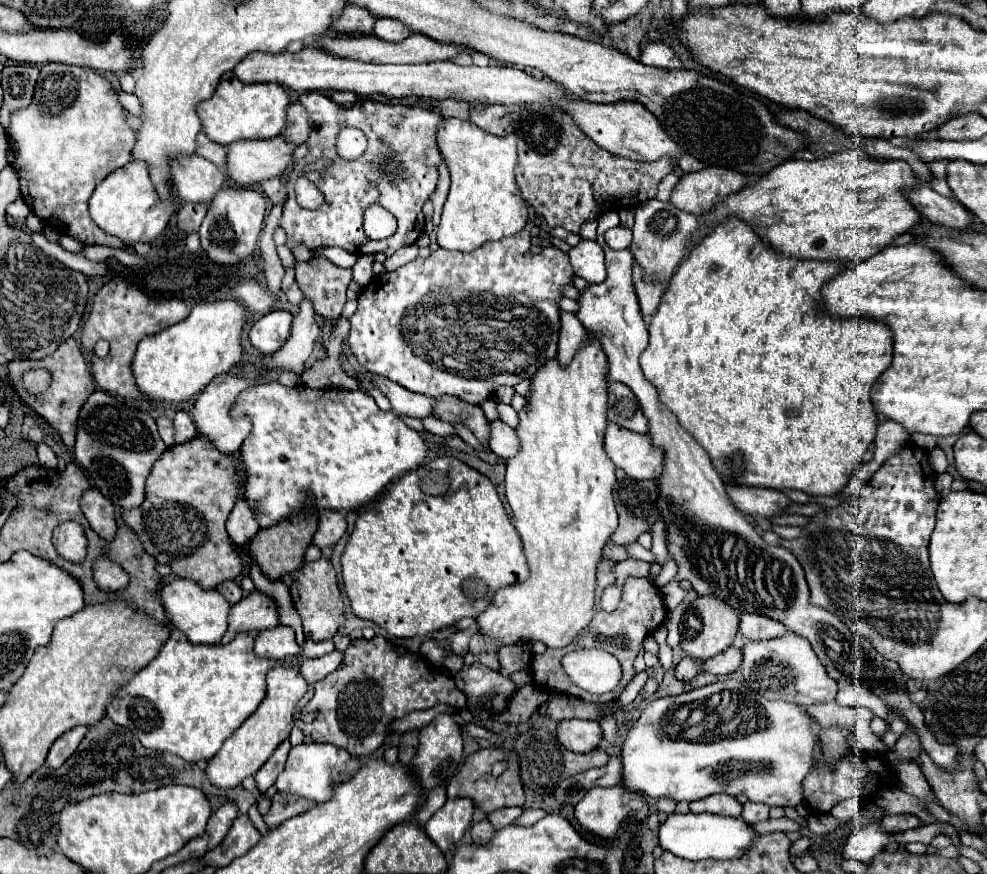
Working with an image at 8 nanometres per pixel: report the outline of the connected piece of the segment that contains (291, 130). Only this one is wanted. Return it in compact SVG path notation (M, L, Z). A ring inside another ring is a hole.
M296 101L288 105L288 121L286 121L286 129L282 131L280 137L284 137L286 141L294 143L294 145L302 145L308 139L308 115L304 111L304 107Z

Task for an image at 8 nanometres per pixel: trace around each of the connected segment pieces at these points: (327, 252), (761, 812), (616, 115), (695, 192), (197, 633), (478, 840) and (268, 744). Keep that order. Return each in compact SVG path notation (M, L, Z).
M324 247L324 249L316 251L316 255L330 259L338 267L354 267L354 263L358 259L354 253L348 253L344 249L340 249L340 247Z
M748 801L748 803L744 805L744 809L742 809L742 819L744 819L746 823L758 823L758 821L764 821L764 819L768 819L768 809L770 809L768 805Z
M570 101L564 103L562 107L568 115L572 115L572 119L590 139L594 139L602 149L610 151L616 157L632 159L640 163L652 163L660 157L670 157L672 161L678 161L682 155L680 147L662 131L658 119L650 111L646 111L646 107L642 107L640 103L620 101L620 103L600 105L588 101L580 101L580 103Z
M706 167L702 171L684 175L672 191L670 201L682 211L702 217L716 203L740 191L746 185L746 181L746 175L738 171L724 167Z
M174 579L160 589L160 601L168 615L170 625L174 629L182 631L188 637L188 641L194 645L198 645L198 643L216 645L216 643L220 643L222 635L226 633L230 605L216 589L204 591L190 579Z
M478 821L478 823L474 823L472 825L472 829L470 829L470 835L472 835L472 841L476 843L476 845L482 845L482 843L488 843L490 839L492 839L492 835L496 833L496 829L492 827L492 823L488 823L488 821Z
M276 667L268 671L268 691L260 707L224 741L222 749L208 761L206 777L220 789L234 789L242 785L246 777L252 777L274 753L274 749L290 735L294 727L294 709L308 691L304 677L292 667Z

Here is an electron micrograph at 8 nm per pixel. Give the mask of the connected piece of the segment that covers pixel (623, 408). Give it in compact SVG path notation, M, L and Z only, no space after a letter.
M622 383L608 385L608 421L616 423L628 431L634 431L634 433L648 431L648 423L640 409L638 399Z

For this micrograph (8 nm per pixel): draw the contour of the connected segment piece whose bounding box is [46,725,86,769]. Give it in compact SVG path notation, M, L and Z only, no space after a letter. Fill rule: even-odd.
M80 725L80 727L74 727L72 731L60 735L60 737L52 743L52 747L50 747L50 751L48 751L46 765L48 765L50 769L62 767L64 761L76 751L76 747L78 747L78 743L82 741L84 733L86 733L86 727Z

